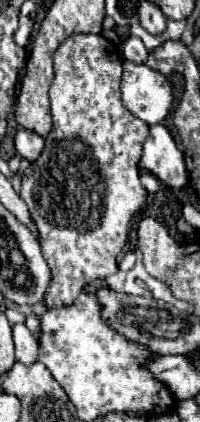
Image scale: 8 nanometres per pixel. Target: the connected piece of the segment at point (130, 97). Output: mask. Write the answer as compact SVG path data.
M124 61L122 103L148 125L162 123L172 107L172 87L168 79L144 63Z

